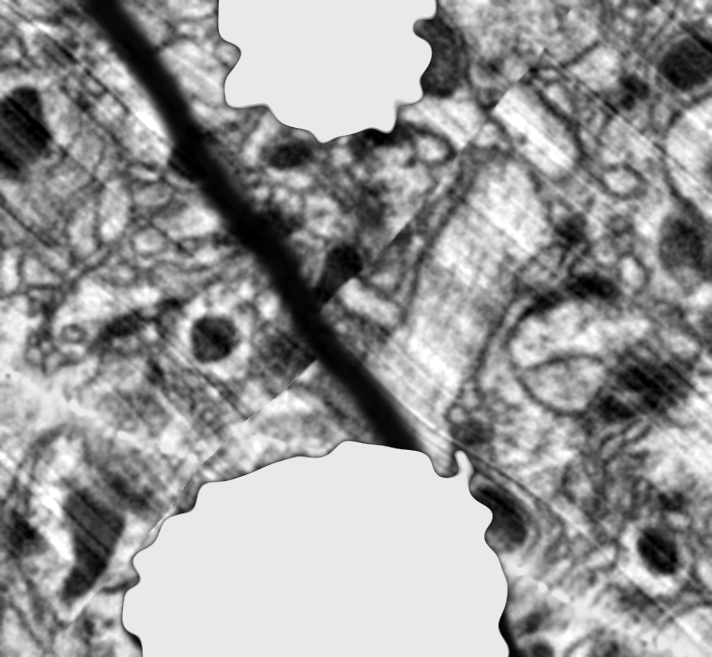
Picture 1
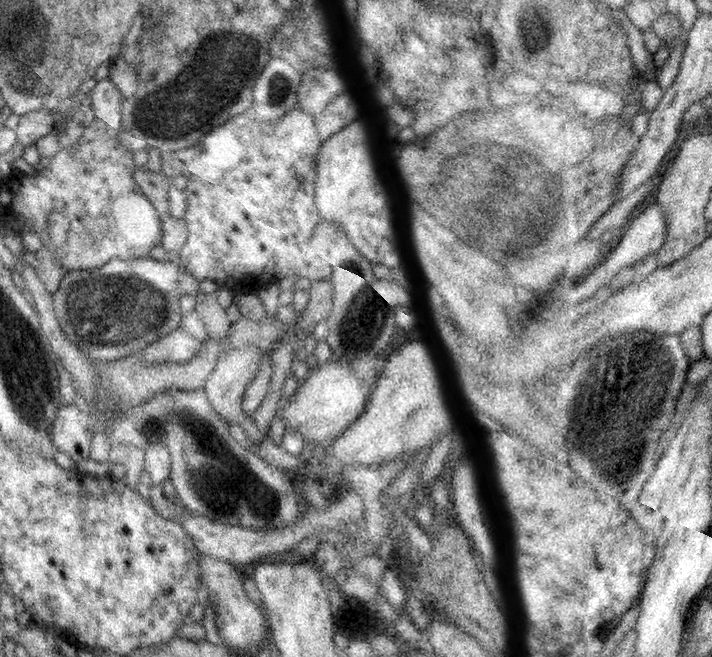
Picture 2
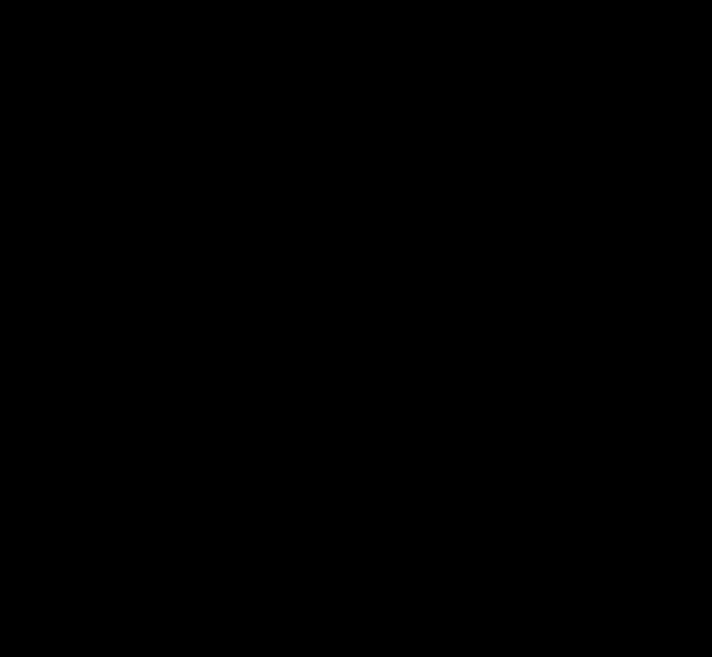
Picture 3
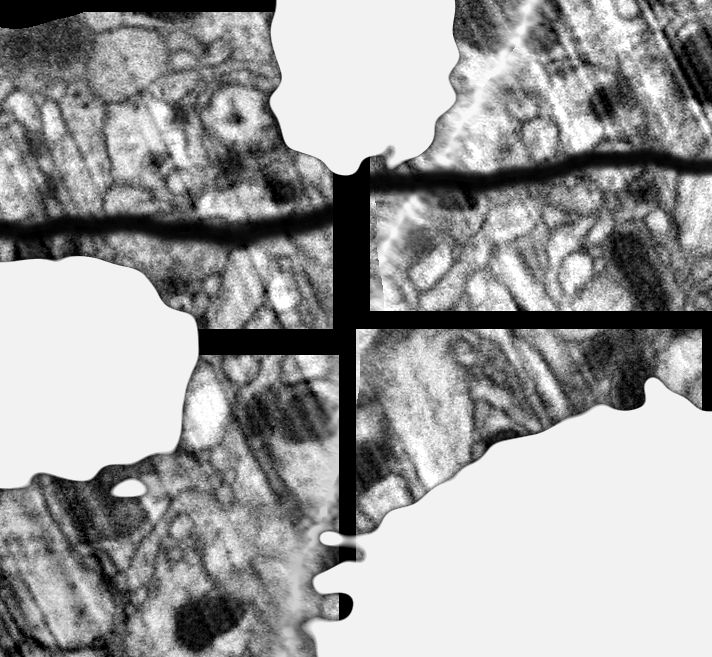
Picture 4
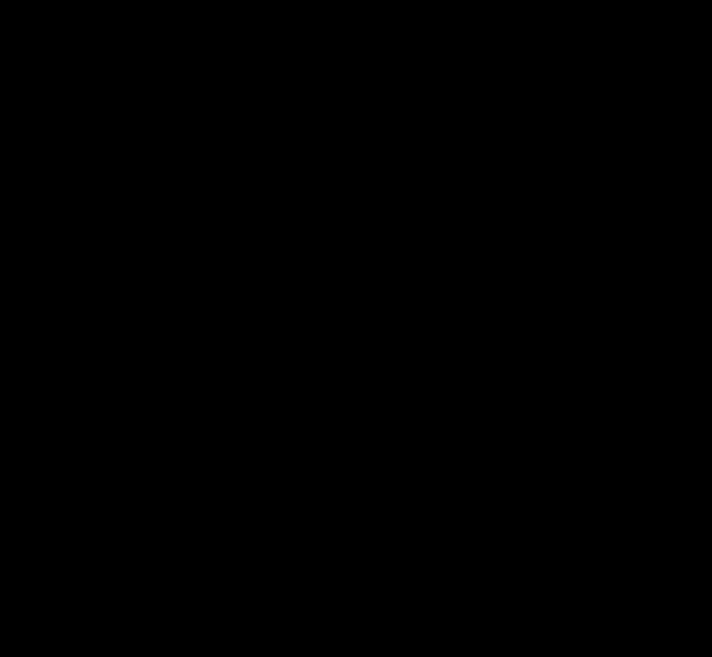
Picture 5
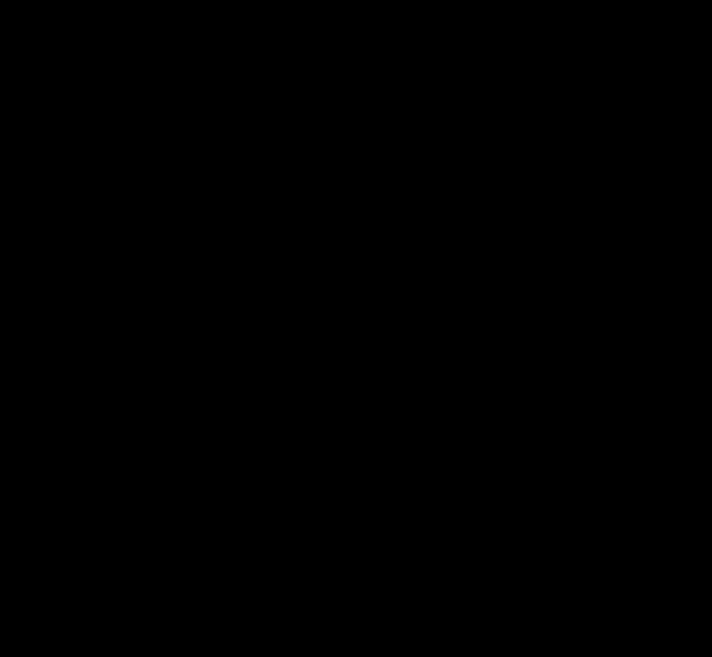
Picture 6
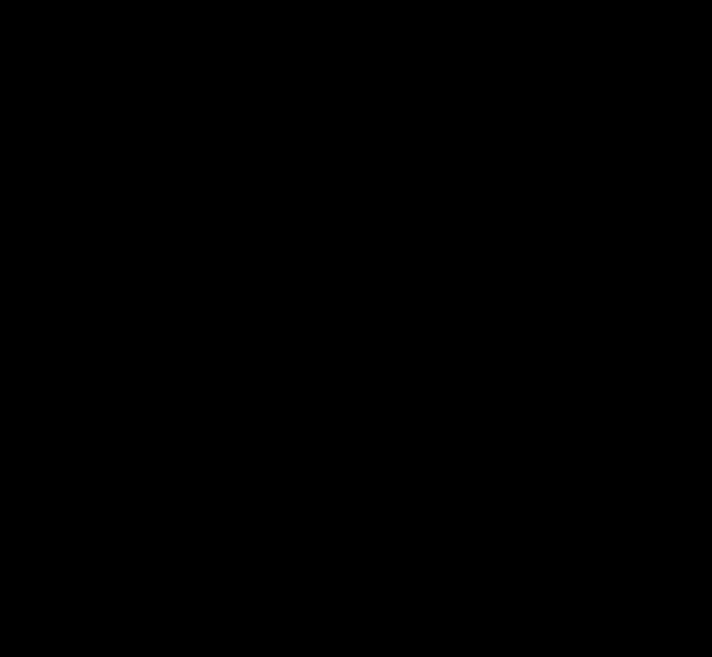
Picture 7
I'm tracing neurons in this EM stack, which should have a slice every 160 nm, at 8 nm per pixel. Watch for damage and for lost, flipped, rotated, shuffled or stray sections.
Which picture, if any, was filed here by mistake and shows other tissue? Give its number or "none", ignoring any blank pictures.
2

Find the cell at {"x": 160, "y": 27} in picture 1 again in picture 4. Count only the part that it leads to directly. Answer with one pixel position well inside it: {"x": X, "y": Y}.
{"x": 124, "y": 61}

